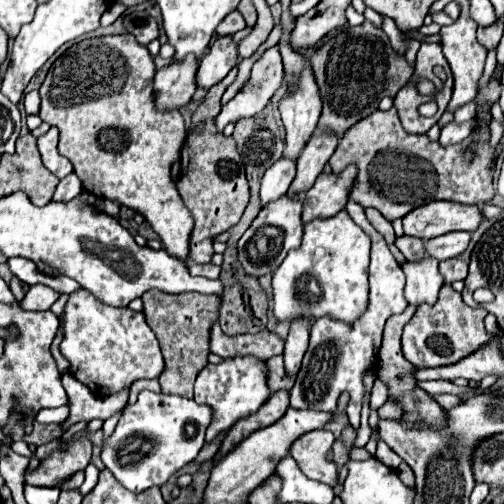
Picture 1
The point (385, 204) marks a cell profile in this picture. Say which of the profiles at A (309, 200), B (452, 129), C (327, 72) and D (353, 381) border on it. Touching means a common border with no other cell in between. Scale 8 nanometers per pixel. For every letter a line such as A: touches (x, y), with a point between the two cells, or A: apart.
A: touches (354, 177)
B: touches (452, 144)
C: touches (357, 122)
D: touches (357, 202)

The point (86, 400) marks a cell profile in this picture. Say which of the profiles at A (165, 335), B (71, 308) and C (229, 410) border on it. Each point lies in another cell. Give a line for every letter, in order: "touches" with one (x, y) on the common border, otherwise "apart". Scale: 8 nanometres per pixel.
A: apart
B: touches (91, 389)
C: apart

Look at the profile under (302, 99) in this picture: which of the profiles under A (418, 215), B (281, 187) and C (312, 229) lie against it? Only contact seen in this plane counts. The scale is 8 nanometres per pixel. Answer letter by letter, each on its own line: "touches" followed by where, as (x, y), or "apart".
A: apart
B: touches (288, 158)
C: apart

